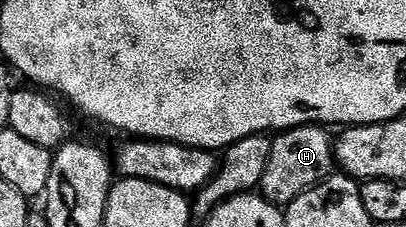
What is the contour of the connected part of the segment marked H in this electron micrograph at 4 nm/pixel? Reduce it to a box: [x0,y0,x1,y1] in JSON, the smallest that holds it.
[259,123,335,208]

